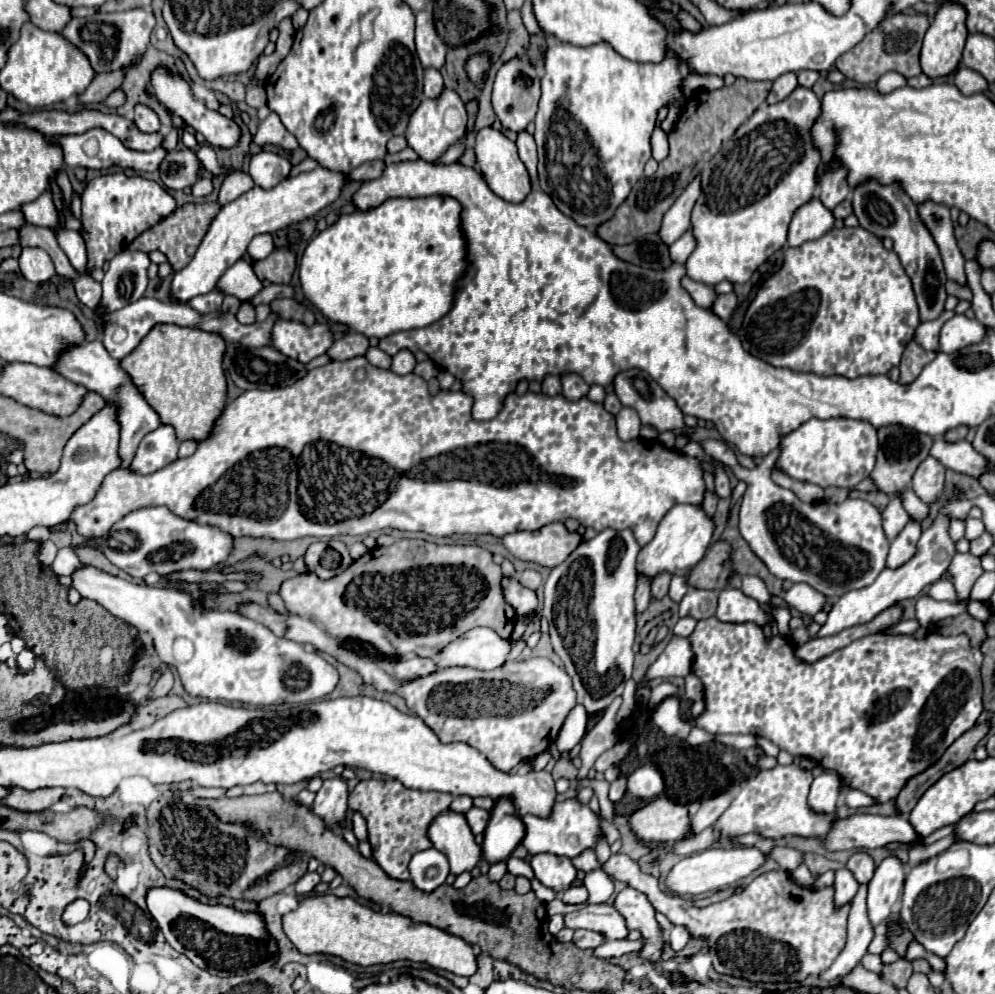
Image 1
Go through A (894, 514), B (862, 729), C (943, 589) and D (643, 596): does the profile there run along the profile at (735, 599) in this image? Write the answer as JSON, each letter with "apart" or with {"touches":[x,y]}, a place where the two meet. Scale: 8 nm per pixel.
{"A":"apart","B":{"touches":[738,622]},"C":"apart","D":"apart"}

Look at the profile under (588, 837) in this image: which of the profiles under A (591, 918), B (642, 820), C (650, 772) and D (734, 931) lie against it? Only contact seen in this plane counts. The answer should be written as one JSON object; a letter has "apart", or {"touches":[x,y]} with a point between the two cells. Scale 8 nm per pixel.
{"A":"apart","B":"apart","C":"apart","D":{"touches":[582,851]}}

